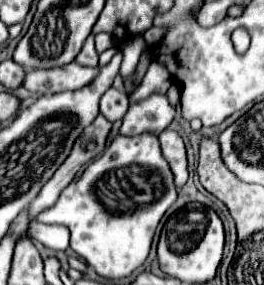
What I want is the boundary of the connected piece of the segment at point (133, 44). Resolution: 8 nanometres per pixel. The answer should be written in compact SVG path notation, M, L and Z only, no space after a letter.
M134 36L134 38L130 38L130 40L126 40L124 44L122 44L122 68L120 68L120 76L124 78L124 76L128 76L128 74L132 74L132 70L134 70L134 66L138 64L138 60L140 60L140 56L142 56L142 52L146 50L146 40L144 40L144 36Z

